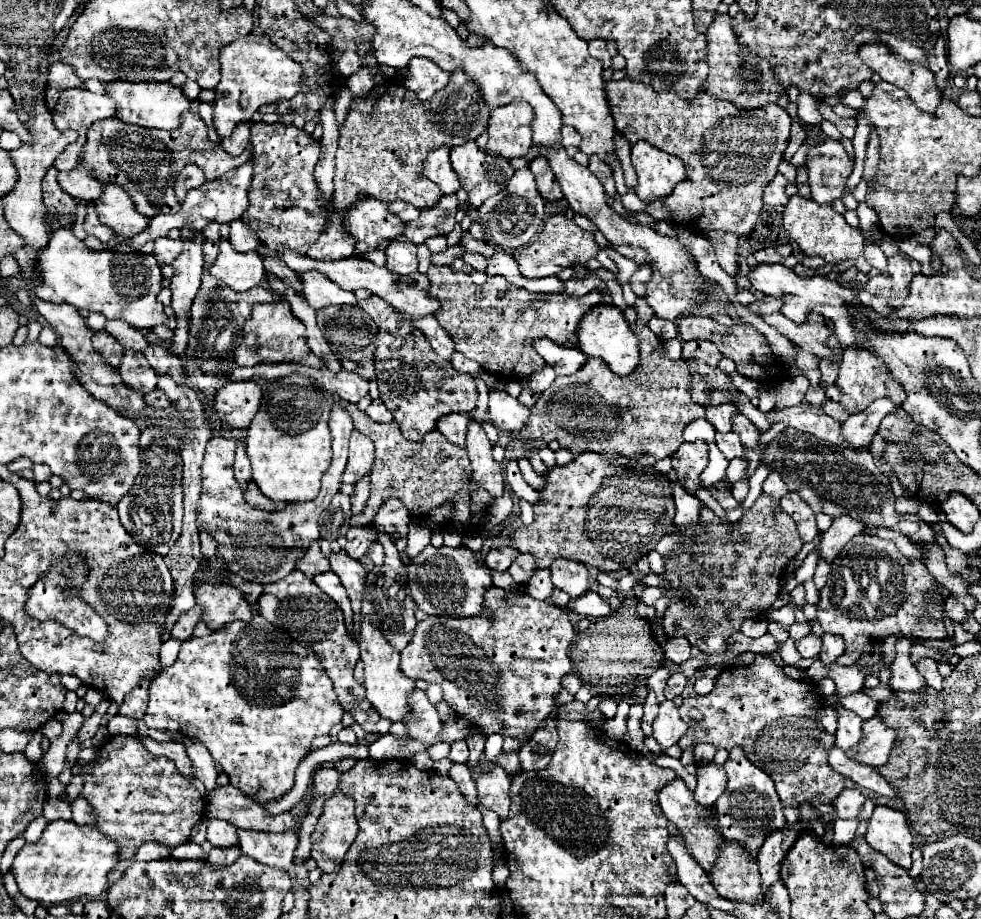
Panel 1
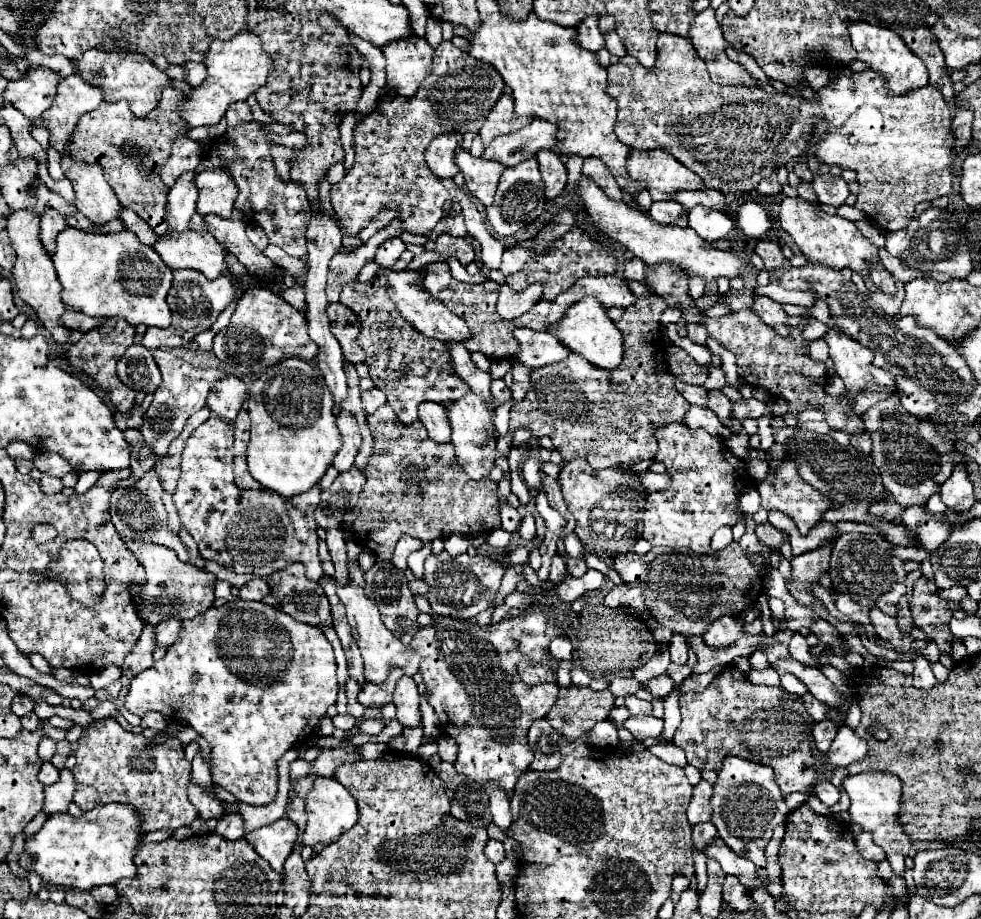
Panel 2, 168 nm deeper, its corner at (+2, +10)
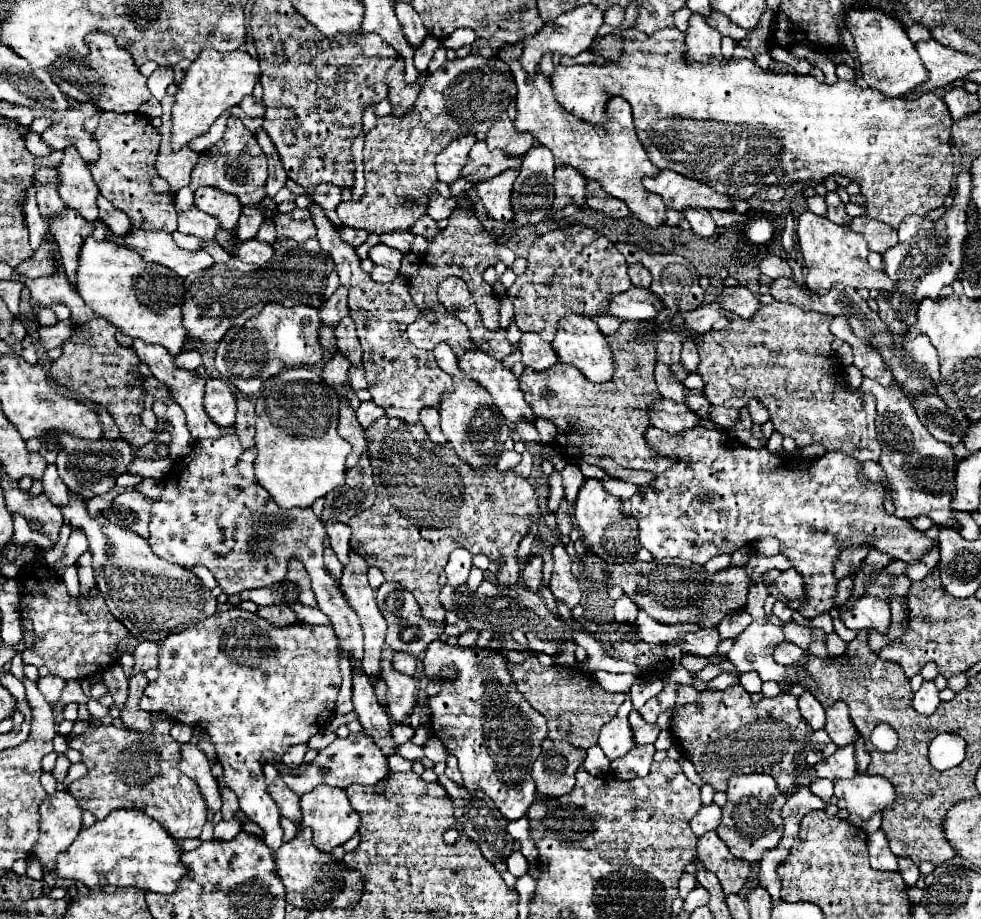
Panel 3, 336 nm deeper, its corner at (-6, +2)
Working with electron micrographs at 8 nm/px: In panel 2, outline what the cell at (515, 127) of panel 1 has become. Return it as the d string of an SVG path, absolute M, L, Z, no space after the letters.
M502 93L500 99L496 101L496 105L492 107L486 123L480 129L480 137L484 145L490 145L498 135L508 135L508 133L516 133L522 127L526 127L530 123L532 117L516 117L514 115L514 101L508 93Z

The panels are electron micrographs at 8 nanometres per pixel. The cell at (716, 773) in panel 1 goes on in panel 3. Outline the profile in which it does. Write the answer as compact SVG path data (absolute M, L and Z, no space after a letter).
M708 805L702 807L692 819L690 819L690 829L694 831L696 837L702 837L708 831L714 831L720 825L720 817L722 817L722 809L716 805Z

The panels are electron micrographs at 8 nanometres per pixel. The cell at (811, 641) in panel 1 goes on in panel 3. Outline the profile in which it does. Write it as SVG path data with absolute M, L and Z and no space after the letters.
M782 641L776 651L774 651L774 661L780 663L780 665L792 665L792 663L798 663L802 659L802 649L796 647L794 643L788 643L788 641Z

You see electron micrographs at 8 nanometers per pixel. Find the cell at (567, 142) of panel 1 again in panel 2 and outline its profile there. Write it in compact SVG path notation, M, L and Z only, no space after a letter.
M536 117L524 129L512 135L502 135L500 139L494 139L494 143L484 149L484 157L496 159L506 167L510 167L534 157L536 151L540 149L556 149L560 143L556 139L556 133L558 133L556 123Z

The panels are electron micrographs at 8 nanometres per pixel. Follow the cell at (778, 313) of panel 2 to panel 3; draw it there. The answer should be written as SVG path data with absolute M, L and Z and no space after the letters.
M724 287L716 299L720 301L720 305L728 311L734 313L738 317L752 317L756 307L760 307L760 301L754 293L750 293L746 287Z

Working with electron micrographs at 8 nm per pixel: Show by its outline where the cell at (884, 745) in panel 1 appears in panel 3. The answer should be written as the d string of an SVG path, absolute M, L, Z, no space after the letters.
M846 745L838 749L828 759L822 759L814 765L816 775L822 779L836 781L840 777L852 777L856 773L856 759L854 759L854 745Z

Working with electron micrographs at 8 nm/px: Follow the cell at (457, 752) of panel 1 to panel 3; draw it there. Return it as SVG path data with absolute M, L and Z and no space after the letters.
M448 755L448 759L446 759L446 777L448 777L450 781L454 781L456 785L462 785L462 775L460 775L460 771L458 771L456 757L452 757L452 755Z

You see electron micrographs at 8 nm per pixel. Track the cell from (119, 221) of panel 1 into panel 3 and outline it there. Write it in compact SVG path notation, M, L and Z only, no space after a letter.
M74 147L64 149L64 157L56 167L56 177L58 177L58 193L64 199L66 207L76 209L80 215L84 215L86 221L96 221L98 187L90 175L88 165L80 159Z

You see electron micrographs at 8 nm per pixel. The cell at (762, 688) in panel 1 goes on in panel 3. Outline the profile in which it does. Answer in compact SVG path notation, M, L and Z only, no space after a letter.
M734 685L724 691L716 691L716 689L702 691L694 703L682 705L672 713L668 731L676 747L682 751L682 755L694 763L698 775L704 777L704 783L712 785L714 791L726 791L728 779L732 775L766 773L776 779L776 785L784 795L796 789L800 761L804 759L804 747L808 745L812 733L798 713L798 699L794 695L780 693L772 699L764 697L760 703L754 703L750 699L750 693L742 685Z

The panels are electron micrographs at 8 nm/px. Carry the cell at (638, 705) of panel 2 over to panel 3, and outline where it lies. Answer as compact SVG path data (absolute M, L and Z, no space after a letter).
M632 711L632 715L630 715L630 729L632 729L632 737L634 737L636 745L654 743L660 733L660 729L656 725L644 723L644 719L640 719L638 711Z

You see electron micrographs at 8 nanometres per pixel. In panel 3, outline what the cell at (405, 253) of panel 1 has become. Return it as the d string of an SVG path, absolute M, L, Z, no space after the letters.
M380 243L368 251L368 257L372 257L372 261L376 265L382 265L382 267L388 267L394 271L400 269L400 261L402 261L402 253L398 249L392 249L392 247L386 247Z

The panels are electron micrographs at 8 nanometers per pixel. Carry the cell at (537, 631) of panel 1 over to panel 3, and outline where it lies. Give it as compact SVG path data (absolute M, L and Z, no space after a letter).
M432 641L424 651L424 673L432 679L438 679L438 671L444 665L452 665L458 669L456 679L440 681L440 693L428 699L430 707L430 727L434 735L442 741L450 755L454 755L460 763L460 773L464 777L464 787L468 791L484 791L498 807L498 811L506 819L520 819L526 815L528 807L536 799L536 785L532 783L532 763L536 755L540 755L540 745L546 739L546 719L536 713L528 701L516 691L516 685L510 681L506 669L506 655L490 649L462 649L452 647L442 641Z

